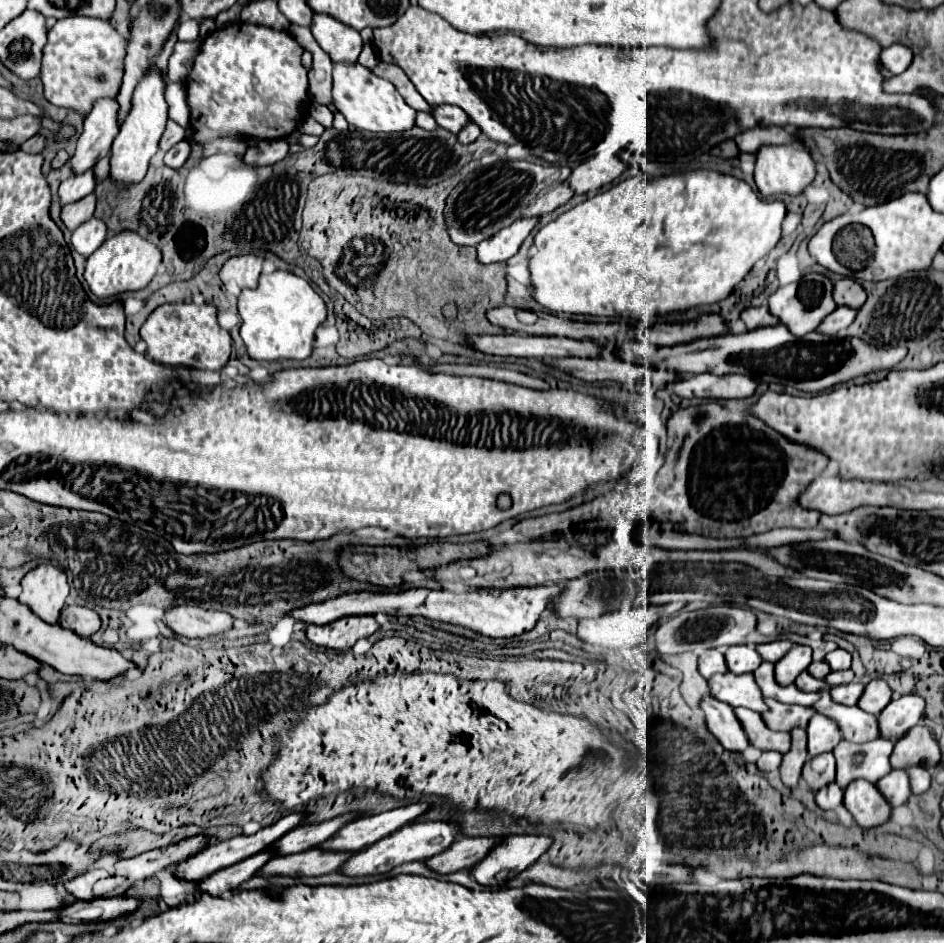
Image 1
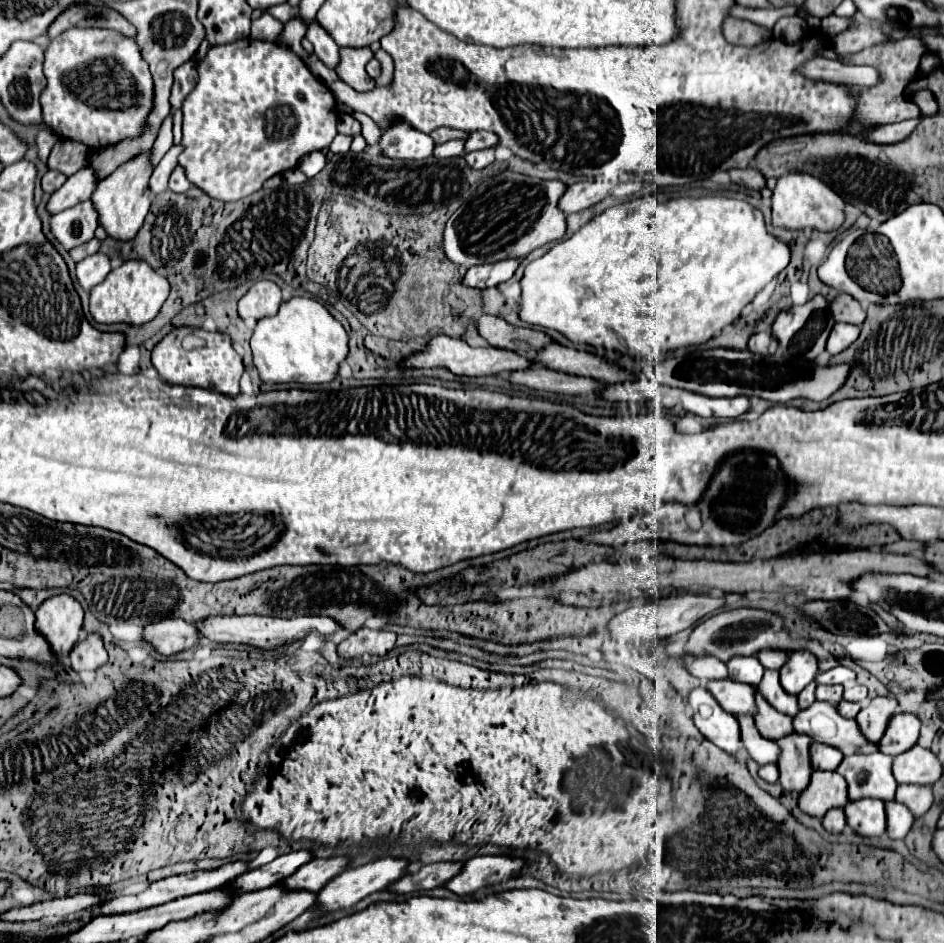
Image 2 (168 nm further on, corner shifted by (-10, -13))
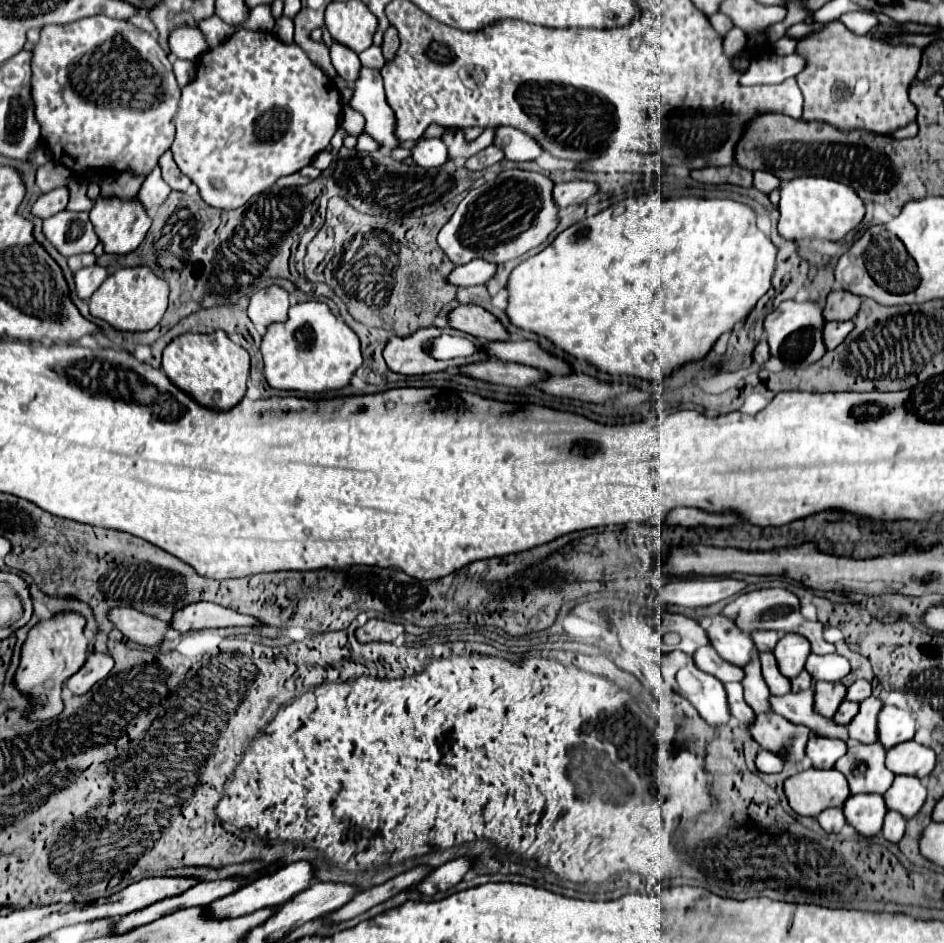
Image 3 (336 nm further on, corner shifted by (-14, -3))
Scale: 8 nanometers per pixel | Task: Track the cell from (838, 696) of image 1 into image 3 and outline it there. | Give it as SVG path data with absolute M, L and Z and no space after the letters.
M843 700L841 706L839 706L839 710L835 712L835 722L839 722L839 724L849 724L849 722L855 718L857 712L859 712L859 704L857 704L857 702Z

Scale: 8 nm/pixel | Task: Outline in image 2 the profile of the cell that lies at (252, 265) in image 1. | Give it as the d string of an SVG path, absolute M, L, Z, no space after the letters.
M271 280L255 282L249 292L239 300L239 316L245 322L259 322L261 318L275 316L281 306L281 290Z

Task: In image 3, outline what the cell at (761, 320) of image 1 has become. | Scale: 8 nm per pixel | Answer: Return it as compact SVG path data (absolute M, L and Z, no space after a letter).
M761 340L761 342L755 346L755 350L753 350L753 360L755 360L757 364L763 364L763 362L769 360L769 346L767 346L767 340Z

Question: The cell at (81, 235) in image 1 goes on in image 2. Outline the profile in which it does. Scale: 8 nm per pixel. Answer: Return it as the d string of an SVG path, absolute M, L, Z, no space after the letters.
M93 254L77 264L75 276L77 276L81 288L89 292L93 286L97 286L105 280L109 270L111 270L111 262L107 262L107 258L103 258L103 254Z

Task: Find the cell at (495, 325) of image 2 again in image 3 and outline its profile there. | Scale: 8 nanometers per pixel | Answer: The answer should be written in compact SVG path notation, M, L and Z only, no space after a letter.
M457 306L449 314L451 328L467 332L481 342L495 342L495 340L509 340L507 328L501 324L497 316L481 306Z

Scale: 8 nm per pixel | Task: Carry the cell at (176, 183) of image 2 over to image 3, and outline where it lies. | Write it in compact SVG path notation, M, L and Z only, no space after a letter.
M167 150L167 152L159 158L159 164L161 164L163 180L165 180L173 190L185 192L185 190L191 186L191 180L179 172L179 168L177 168L173 156L171 156L171 150Z

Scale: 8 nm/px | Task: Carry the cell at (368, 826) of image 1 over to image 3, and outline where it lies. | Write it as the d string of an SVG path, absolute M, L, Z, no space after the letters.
M299 860L295 864L287 864L287 866L279 868L273 874L267 874L267 876L261 876L261 878L249 882L247 886L239 888L237 892L233 892L221 900L215 900L213 904L209 904L209 910L217 918L235 918L235 916L251 914L251 912L265 908L265 906L281 906L287 900L291 900L293 896L297 896L299 892L303 892L303 888L309 888L313 878L315 878L315 868L311 868L311 862Z

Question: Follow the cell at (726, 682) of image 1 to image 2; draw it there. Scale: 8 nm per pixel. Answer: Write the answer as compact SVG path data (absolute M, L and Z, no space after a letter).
M731 678L723 680L711 680L707 682L707 690L715 696L715 700L723 706L723 710L735 714L755 714L755 698L753 698L753 688L735 682Z

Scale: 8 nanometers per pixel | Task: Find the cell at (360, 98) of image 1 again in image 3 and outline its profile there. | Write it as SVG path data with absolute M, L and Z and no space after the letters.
M423 138L411 148L411 158L423 168L437 168L449 160L447 148L441 138Z

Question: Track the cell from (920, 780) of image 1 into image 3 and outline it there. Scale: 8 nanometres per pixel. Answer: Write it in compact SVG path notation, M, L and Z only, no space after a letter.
M895 776L893 786L883 794L883 798L889 810L897 810L905 818L913 818L927 798L927 788L915 776Z

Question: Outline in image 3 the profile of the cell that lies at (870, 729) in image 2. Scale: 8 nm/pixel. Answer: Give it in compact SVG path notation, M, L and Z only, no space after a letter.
M869 696L861 702L859 714L849 722L849 736L863 744L877 742L877 716L883 708L883 702L877 696Z

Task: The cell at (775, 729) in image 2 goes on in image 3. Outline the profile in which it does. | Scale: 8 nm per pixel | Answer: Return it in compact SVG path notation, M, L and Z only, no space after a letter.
M759 654L743 668L745 670L745 678L743 678L743 688L745 688L745 700L747 704L753 708L755 714L765 714L765 712L771 712L771 704L769 704L769 698L771 698L771 692L763 680L763 674L761 674L761 666L759 666Z

